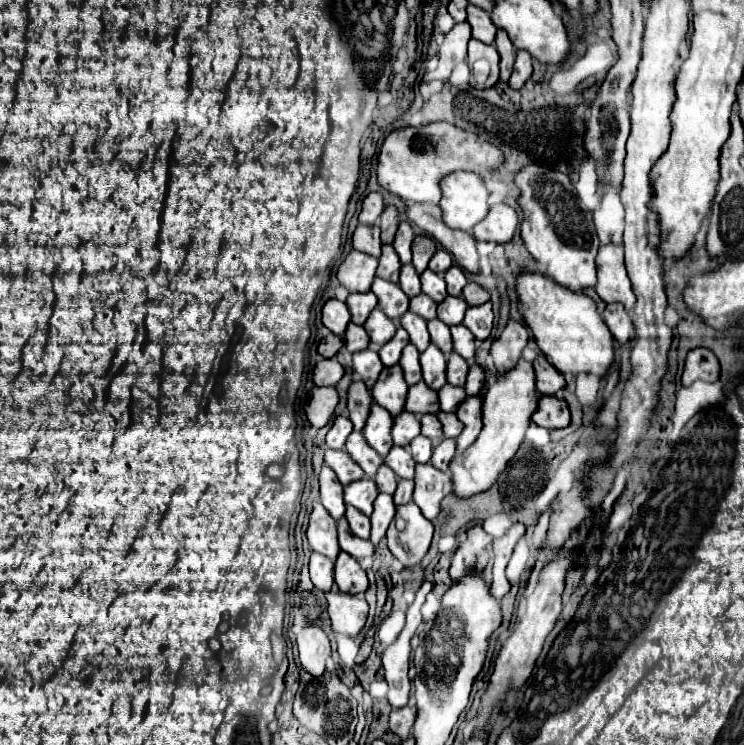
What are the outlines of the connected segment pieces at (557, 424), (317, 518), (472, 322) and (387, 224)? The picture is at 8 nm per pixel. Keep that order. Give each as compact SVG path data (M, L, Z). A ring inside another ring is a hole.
M542 395L538 411L532 415L532 421L546 429L564 429L570 425L568 403L560 401L554 395Z
M318 499L314 501L314 509L310 513L306 537L308 537L310 547L316 553L322 553L328 559L336 561L336 557L340 553L340 545L338 545L338 537L336 537L336 521L328 515L328 511L324 509L324 505Z
M484 303L478 307L468 307L464 325L474 333L476 339L488 339L492 333L492 323L494 323L494 313L492 313L492 303Z
M386 207L380 215L380 229L382 229L382 243L392 243L396 229L398 229L398 213L394 207Z

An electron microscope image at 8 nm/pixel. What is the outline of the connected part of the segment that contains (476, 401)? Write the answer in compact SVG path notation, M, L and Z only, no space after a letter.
M480 395L466 397L466 401L458 407L456 415L458 415L458 419L464 423L464 431L462 431L460 437L456 439L456 443L458 443L456 453L462 453L462 451L466 451L466 447L470 447L470 445L476 441L476 437L480 435L480 429L482 429L482 397L480 397Z

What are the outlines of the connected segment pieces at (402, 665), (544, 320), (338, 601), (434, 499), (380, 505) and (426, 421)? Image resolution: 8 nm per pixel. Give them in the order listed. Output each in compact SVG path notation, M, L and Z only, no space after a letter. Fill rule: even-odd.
M424 581L416 593L414 603L408 607L406 625L400 631L398 639L384 651L382 665L386 671L386 681L390 685L388 701L392 707L406 707L408 693L410 693L410 679L408 679L408 663L410 663L410 639L416 633L416 627L422 623L420 607L426 601L426 595L432 591L432 583Z
M526 271L516 277L518 311L524 323L534 333L534 341L540 351L568 373L596 373L604 375L614 361L614 339L606 323L596 311L592 297L580 291L568 291L556 281L540 275L538 271Z
M328 591L326 601L328 601L328 615L332 619L332 629L356 637L368 617L368 603L364 595Z
M418 463L414 483L414 503L420 507L426 519L434 521L434 517L440 513L442 497L450 491L450 475L438 471L432 463Z
M380 493L376 497L374 511L372 511L370 519L372 519L372 535L370 535L370 541L374 545L378 545L378 541L386 535L386 529L388 529L390 521L394 519L394 501L392 501L392 495Z
M434 413L424 415L420 421L422 421L422 435L430 437L434 443L440 443L440 441L444 439L444 433L442 433L442 423L440 423L440 419L438 419Z

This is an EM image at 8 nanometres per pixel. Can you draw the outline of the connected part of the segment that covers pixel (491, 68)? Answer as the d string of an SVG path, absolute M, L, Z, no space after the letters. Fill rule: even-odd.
M470 39L466 63L470 67L470 85L474 89L490 89L498 81L498 51L478 39Z

